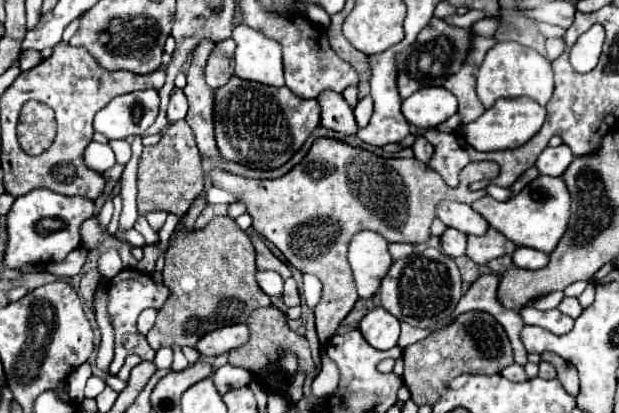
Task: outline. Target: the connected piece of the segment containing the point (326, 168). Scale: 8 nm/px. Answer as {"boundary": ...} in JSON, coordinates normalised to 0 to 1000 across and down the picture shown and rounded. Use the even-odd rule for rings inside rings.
{"boundary":[[[514,334],[504,349],[498,378],[456,431],[404,436],[349,407],[342,416],[342,436],[346,450],[388,475],[388,489],[401,499],[401,518],[410,528],[407,552],[426,576],[433,576],[475,649],[481,649],[485,659],[501,659],[520,683],[520,722],[507,746],[511,804],[520,838],[527,838],[527,828],[536,818],[536,804],[543,804],[549,780],[565,760],[578,726],[572,668],[565,663],[565,639],[559,625],[562,586],[575,562],[601,557],[627,586],[691,586],[695,542],[701,533],[701,504],[711,484],[730,479],[733,489],[763,494],[766,484],[785,475],[785,460],[763,465],[753,450],[727,455],[704,412],[691,407],[672,383],[614,383],[607,373],[598,373],[595,363],[569,358],[559,344],[540,334]]]}

